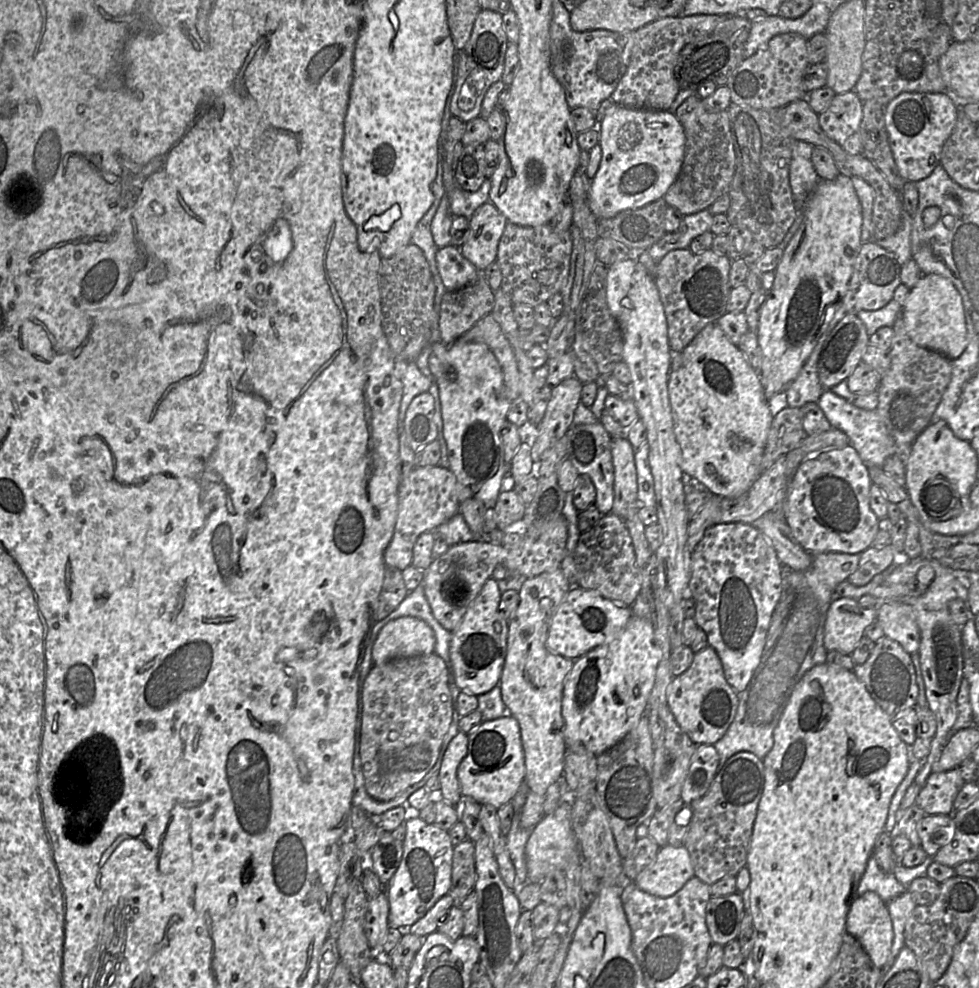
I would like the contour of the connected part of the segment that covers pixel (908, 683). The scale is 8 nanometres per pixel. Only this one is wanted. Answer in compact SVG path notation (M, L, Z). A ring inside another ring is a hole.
M885 635L876 642L870 656L863 664L855 665L852 672L865 685L878 705L893 719L905 709L917 704L919 688L911 654L896 641Z

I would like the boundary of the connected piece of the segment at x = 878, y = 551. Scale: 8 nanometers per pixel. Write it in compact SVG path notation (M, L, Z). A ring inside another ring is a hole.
M892 543L886 546L872 544L861 553L858 568L847 581L855 586L867 585L876 575L894 563L897 554L899 553Z

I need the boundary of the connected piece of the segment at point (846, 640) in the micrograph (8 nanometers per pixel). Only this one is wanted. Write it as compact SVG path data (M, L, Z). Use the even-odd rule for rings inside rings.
M853 598L833 600L826 616L824 646L826 650L851 655L865 636L866 628L877 620L878 608L864 608Z

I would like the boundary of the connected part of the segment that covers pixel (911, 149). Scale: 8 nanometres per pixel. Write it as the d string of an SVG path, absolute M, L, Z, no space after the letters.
M903 92L886 105L885 125L890 148L906 181L925 179L941 163L941 153L953 132L958 111L958 100L949 92Z

